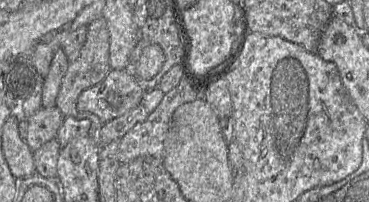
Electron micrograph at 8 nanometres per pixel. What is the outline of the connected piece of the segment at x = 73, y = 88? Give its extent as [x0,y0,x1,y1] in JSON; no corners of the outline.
[56,17,112,139]

